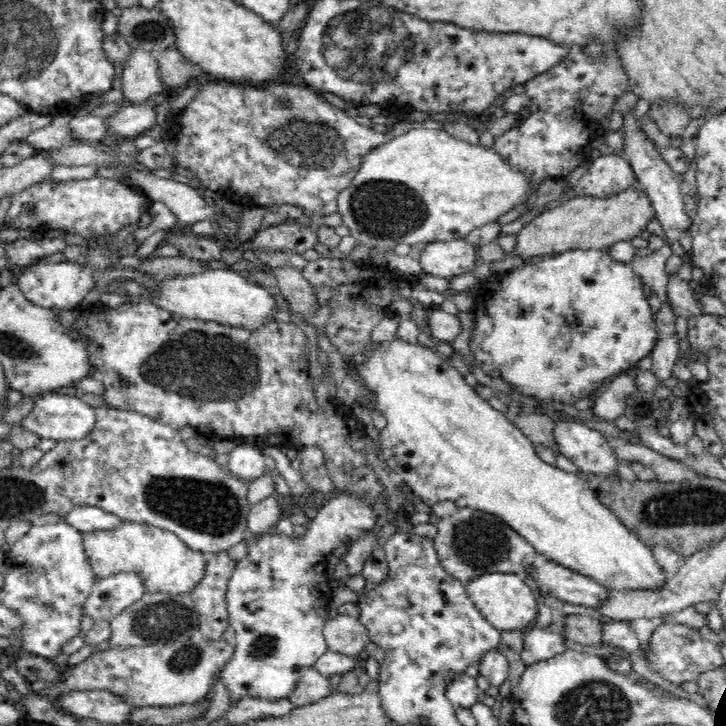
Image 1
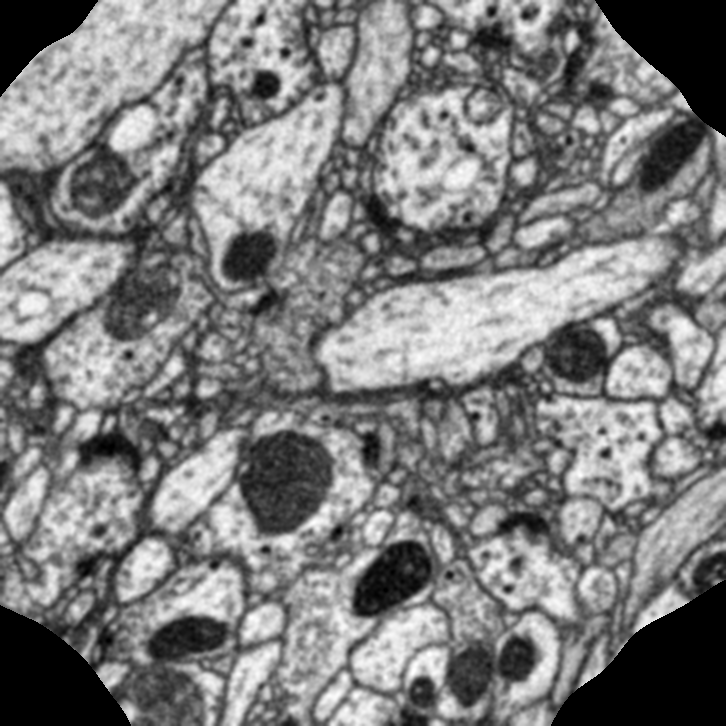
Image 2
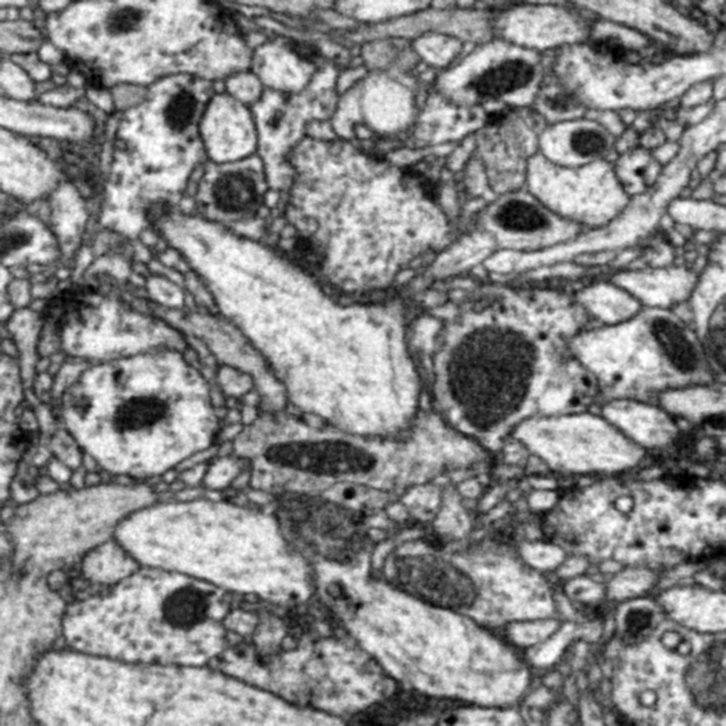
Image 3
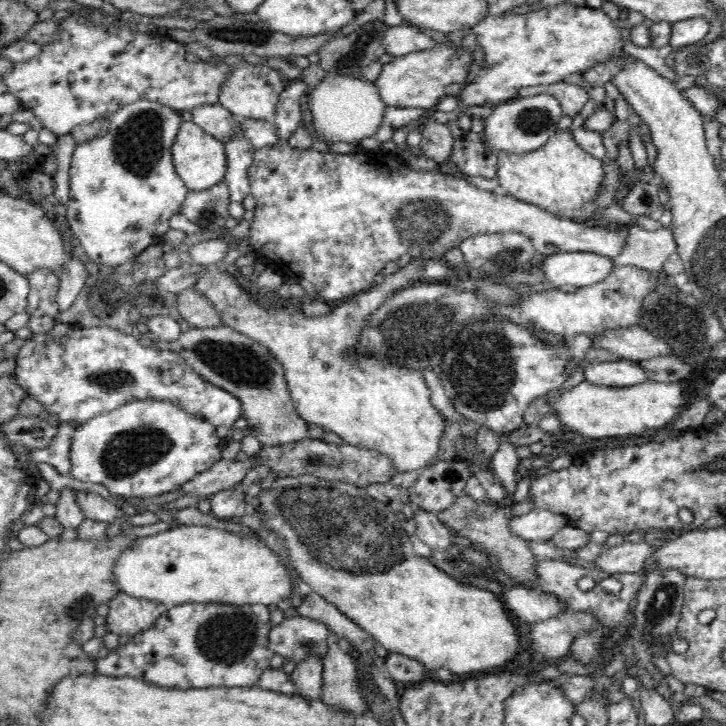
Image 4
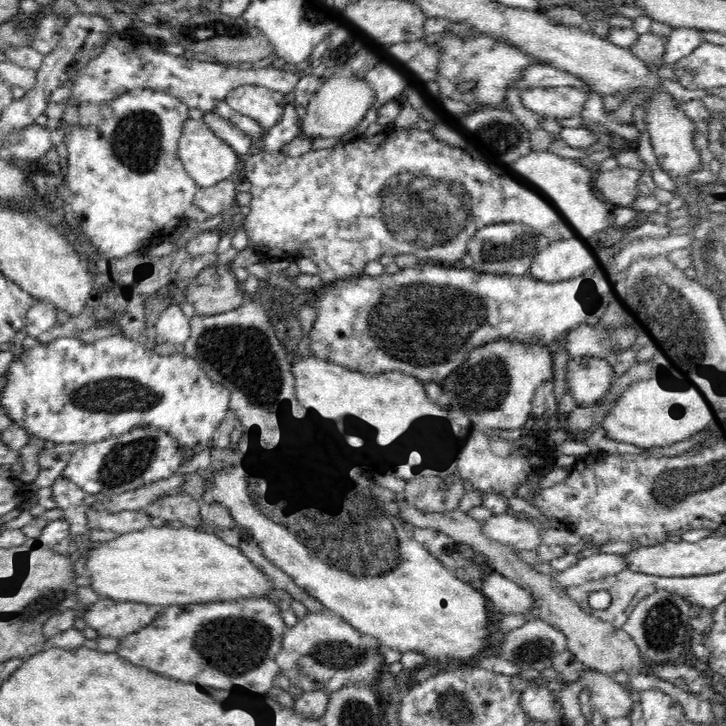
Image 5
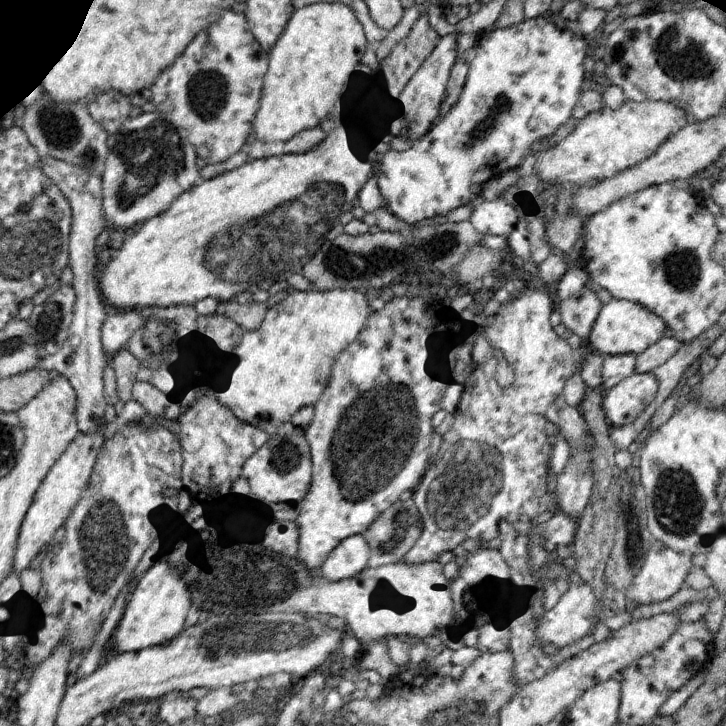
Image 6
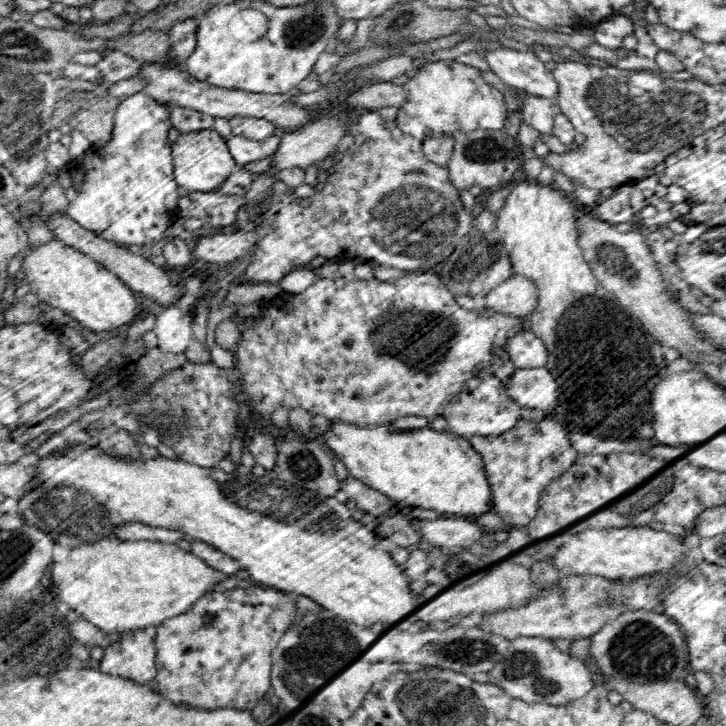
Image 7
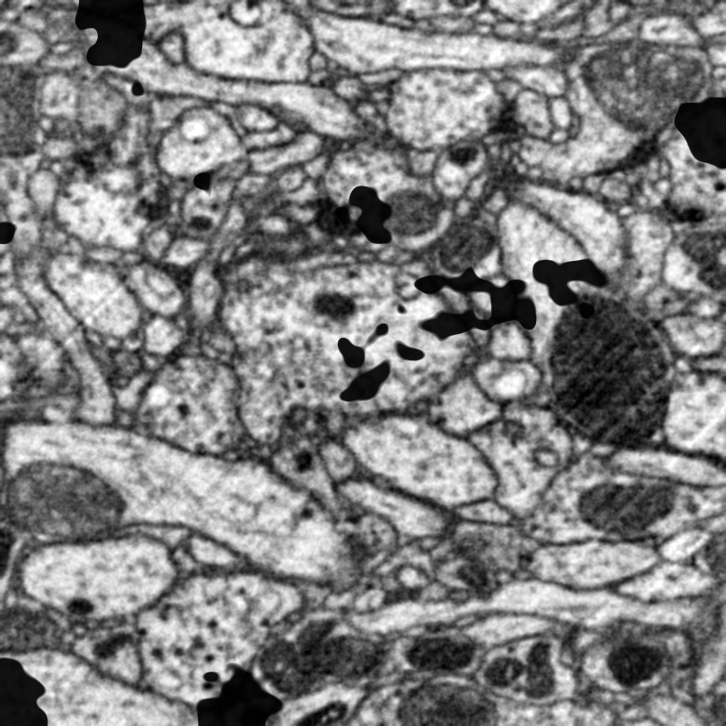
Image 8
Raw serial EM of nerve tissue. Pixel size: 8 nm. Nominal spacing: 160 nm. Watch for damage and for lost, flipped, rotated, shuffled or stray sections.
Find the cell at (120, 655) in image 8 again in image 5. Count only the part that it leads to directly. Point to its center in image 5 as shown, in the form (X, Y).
(113, 620)

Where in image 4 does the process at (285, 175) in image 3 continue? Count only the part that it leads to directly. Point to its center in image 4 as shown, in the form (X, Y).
(240, 153)

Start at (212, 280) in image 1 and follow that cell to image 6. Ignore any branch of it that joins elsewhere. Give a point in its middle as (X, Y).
(155, 610)

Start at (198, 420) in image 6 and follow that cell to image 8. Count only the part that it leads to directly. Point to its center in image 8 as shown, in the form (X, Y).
(522, 481)

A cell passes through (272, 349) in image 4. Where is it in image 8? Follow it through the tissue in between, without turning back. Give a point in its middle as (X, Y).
(420, 460)

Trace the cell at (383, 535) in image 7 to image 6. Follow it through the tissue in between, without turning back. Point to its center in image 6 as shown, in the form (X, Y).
(222, 335)

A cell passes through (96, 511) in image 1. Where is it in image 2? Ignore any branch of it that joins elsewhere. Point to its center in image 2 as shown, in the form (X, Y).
(328, 701)

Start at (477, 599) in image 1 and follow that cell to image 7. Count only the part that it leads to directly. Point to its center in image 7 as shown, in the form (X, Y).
(197, 167)

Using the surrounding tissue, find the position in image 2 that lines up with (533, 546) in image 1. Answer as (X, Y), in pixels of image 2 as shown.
(609, 318)

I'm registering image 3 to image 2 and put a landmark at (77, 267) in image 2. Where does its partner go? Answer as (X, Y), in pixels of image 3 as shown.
(440, 654)

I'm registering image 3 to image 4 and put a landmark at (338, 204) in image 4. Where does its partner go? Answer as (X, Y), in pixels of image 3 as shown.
(363, 202)

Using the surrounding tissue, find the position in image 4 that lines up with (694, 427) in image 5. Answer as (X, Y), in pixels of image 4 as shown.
(687, 420)

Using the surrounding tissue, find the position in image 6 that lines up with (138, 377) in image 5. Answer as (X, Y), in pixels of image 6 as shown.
(477, 167)

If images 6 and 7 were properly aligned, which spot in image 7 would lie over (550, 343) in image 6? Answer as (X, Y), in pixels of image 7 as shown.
(252, 216)

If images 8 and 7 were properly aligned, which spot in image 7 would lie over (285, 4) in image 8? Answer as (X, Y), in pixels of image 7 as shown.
(277, 19)

